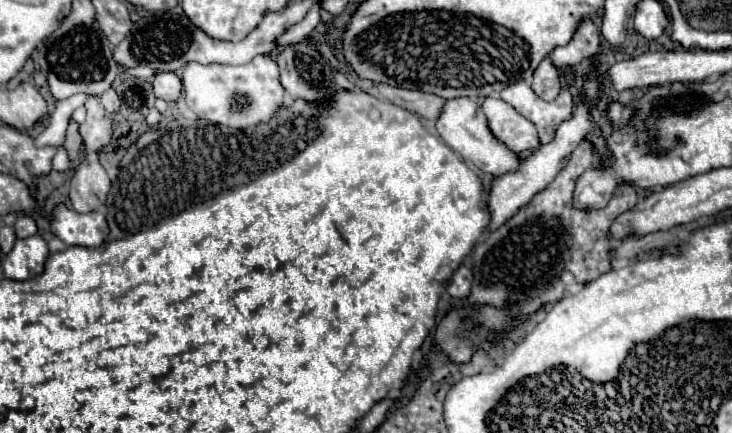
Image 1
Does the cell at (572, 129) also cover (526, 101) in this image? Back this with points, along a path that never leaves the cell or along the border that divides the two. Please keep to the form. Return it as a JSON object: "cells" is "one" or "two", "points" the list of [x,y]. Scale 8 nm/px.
{"cells":"two","points":[[540,146],[549,144],[549,142],[555,139],[557,128],[563,122],[571,119],[576,102]]}

